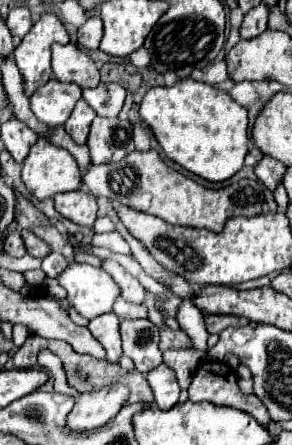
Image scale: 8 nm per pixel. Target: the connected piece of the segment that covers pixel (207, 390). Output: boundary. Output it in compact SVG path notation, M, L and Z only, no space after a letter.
M205 363L205 365L201 365L201 367L197 369L197 373L195 373L195 377L193 377L193 383L191 383L191 387L189 387L189 399L191 399L191 401L211 401L211 403L215 403L215 405L229 405L229 407L241 409L241 411L253 415L257 421L261 421L263 427L267 427L271 419L269 419L269 413L265 411L265 405L263 405L255 395L245 397L245 395L239 391L239 387L237 387L237 375L235 375L231 369L227 369L225 365L223 365L223 369L225 369L227 375L215 375L215 373L209 371L209 367L211 367L211 363Z

